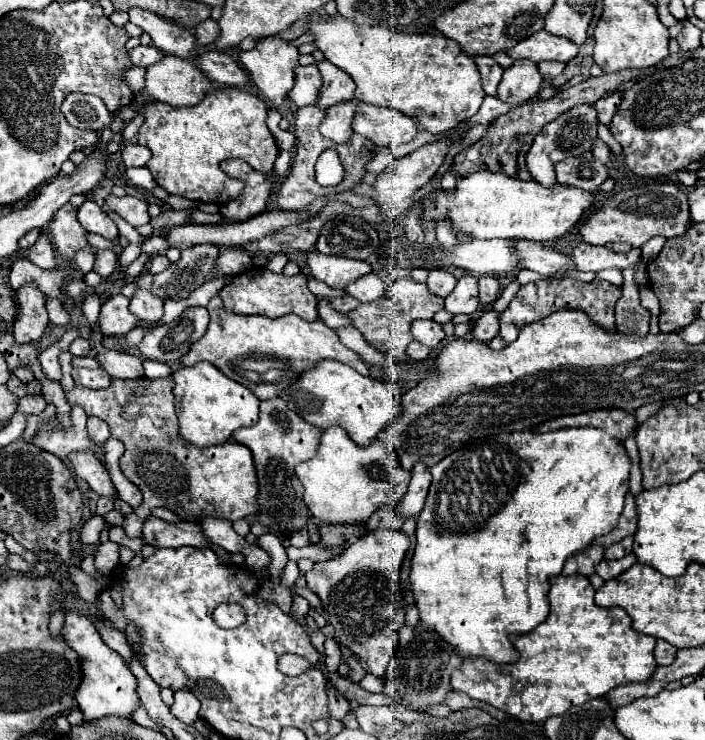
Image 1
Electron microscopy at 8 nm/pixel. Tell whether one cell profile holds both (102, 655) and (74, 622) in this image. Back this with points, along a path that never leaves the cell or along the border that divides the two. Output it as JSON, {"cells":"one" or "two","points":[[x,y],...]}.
{"cells":"one","points":[[88,638]]}

